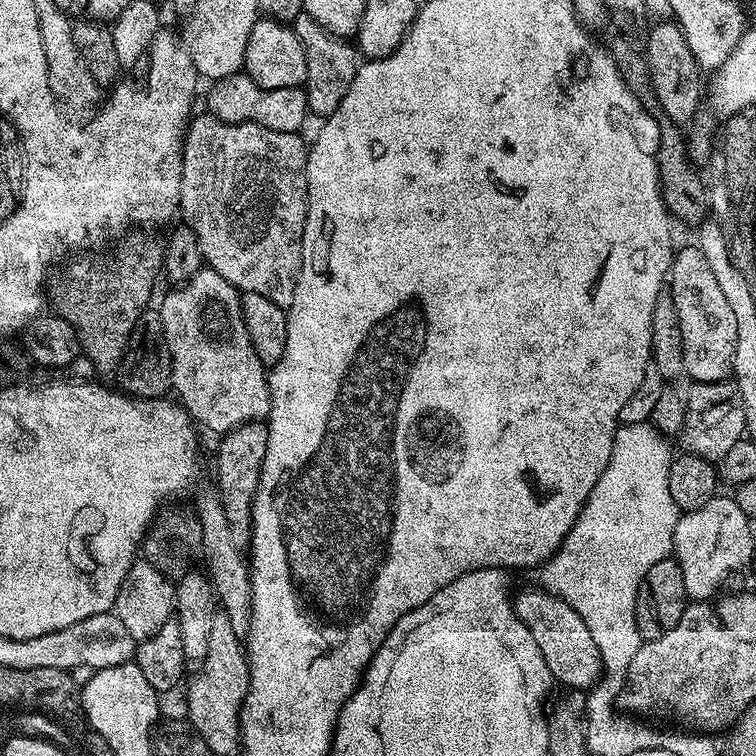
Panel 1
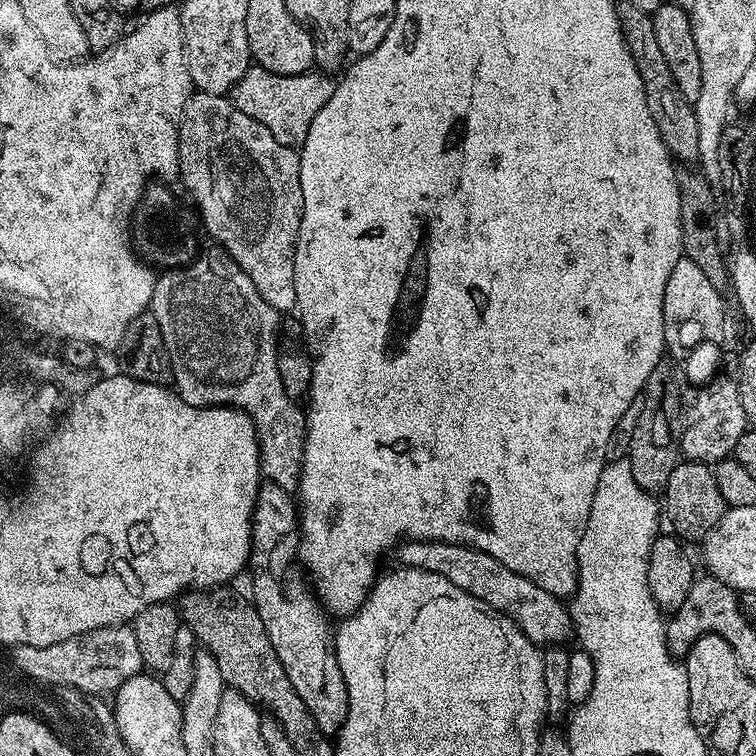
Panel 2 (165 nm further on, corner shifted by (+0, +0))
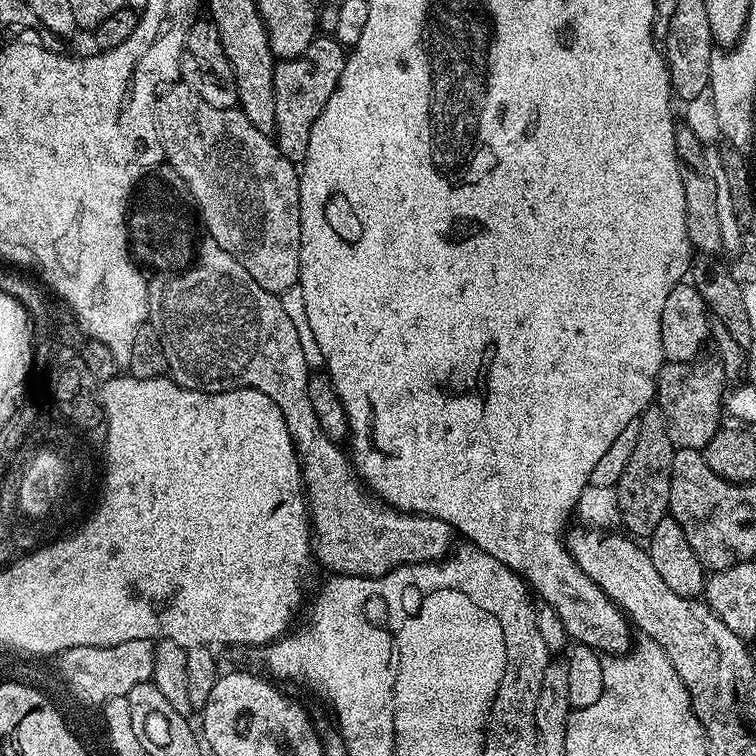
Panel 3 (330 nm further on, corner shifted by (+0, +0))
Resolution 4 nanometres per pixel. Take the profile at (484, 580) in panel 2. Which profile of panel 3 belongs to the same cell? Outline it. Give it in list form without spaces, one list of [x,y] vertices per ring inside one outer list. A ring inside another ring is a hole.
[[[212,237],[203,239],[190,267],[182,273],[160,278],[160,281],[153,279],[148,286],[148,322],[164,344],[171,379],[181,388],[199,392],[229,392],[235,388],[262,390],[266,398],[280,407],[304,476],[312,550],[318,564],[329,568],[329,573],[337,576],[384,576],[407,564],[431,564],[445,559],[454,548],[453,528],[433,516],[400,512],[376,499],[357,476],[345,449],[343,452],[337,441],[326,438],[322,422],[318,422],[318,414],[314,414],[314,406],[310,406],[310,369],[306,354],[302,354],[302,342],[298,342],[298,330],[294,330],[294,322],[290,322],[290,314],[286,314],[283,299],[277,293],[262,290],[262,286],[246,274],[242,264]]]

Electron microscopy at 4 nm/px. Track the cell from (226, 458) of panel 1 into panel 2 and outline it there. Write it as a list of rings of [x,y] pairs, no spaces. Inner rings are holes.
[[[261,483],[252,511],[250,599],[258,610],[258,618],[262,618],[262,626],[266,626],[266,638],[270,638],[278,662],[282,662],[286,678],[290,678],[290,686],[294,686],[298,698],[306,702],[306,710],[310,710],[314,722],[318,722],[318,730],[332,738],[346,722],[346,682],[336,657],[333,621],[298,559],[299,547],[298,504],[293,493],[280,484]]]

